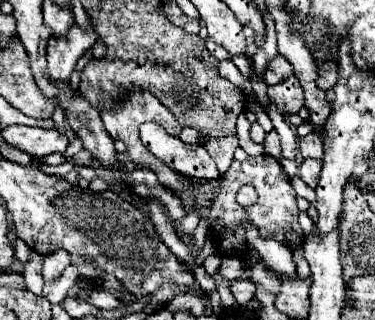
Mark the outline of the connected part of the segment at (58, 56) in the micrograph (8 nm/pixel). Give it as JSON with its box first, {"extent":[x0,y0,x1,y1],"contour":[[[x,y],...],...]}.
{"extent":[47,24,97,80],"contour":[[[71,24],[69,32],[61,38],[51,38],[47,48],[47,62],[49,62],[49,76],[53,80],[69,80],[77,60],[93,48],[97,42],[97,34],[93,24],[83,30],[79,24]]]}

